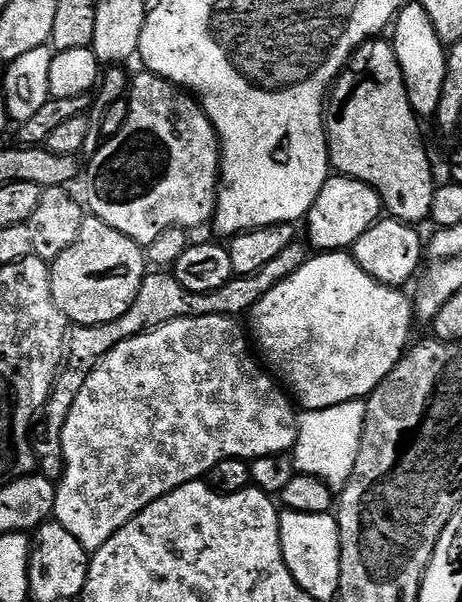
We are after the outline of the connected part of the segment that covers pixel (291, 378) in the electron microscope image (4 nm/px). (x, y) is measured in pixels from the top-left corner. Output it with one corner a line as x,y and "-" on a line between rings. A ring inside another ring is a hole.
347,251
322,252
313,255
298,270
294,270
294,274
290,274
290,278
278,282
278,286
271,288
271,290
254,305
250,313
250,319
252,319
252,332
250,328
250,336
258,352
258,347
260,347
261,353
259,352
259,355
262,357
262,360
262,355
264,355
265,361
263,360
263,363
275,373
279,383
291,393
295,403
299,405
301,409
317,412
318,410
326,410
330,406
345,404
351,400
364,400
371,396
374,389
394,370
394,366
404,357
405,351
409,347
410,341
408,341
408,335
412,332
414,304
409,297
407,300
407,298
403,296
404,294
405,293
399,288
391,288
385,284
378,283
374,278
370,278
370,274
366,274
358,266
358,262

